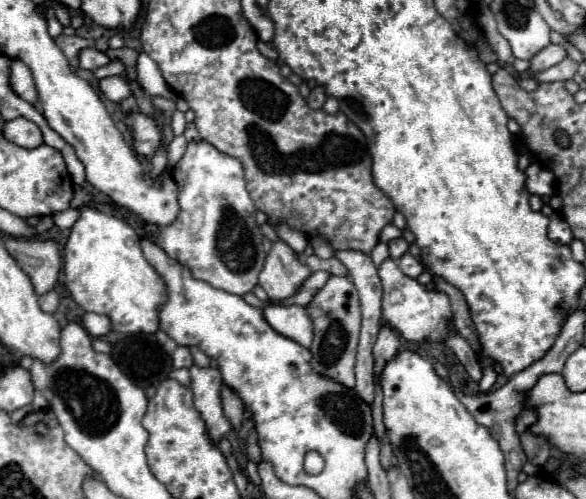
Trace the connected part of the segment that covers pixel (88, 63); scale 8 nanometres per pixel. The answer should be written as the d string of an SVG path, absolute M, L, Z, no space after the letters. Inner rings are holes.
M86 48L80 54L80 68L84 68L84 70L96 70L100 66L106 66L108 62L110 62L110 58L94 48Z

